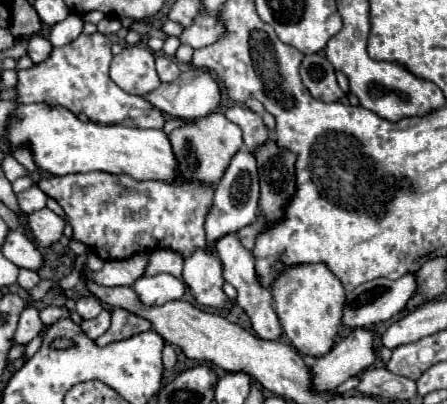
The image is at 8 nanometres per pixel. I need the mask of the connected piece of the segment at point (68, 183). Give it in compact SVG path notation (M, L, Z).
M213 112L193 124L185 124L169 134L173 152L181 160L181 184L165 182L137 182L129 176L113 176L107 172L87 172L87 174L67 174L67 176L47 176L37 184L39 188L65 210L65 218L73 228L73 238L87 244L93 254L101 260L121 260L137 252L147 252L147 248L171 248L181 256L189 256L195 248L207 246L205 218L213 204L213 188L221 180L225 166L237 150L243 148L241 130L229 122L221 112Z

